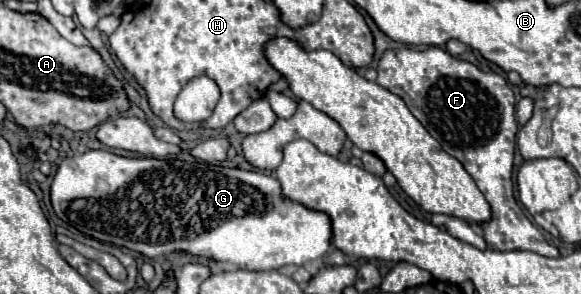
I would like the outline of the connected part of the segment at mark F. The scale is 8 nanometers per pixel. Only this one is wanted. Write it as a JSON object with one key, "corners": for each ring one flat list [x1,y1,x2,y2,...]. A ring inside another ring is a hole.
{"corners":[[442,47,428,49,390,49,378,61,376,83,402,97,412,115,426,131,442,143,442,149,456,157,492,207,492,219,482,223,484,239,498,251,526,249,544,257,560,257,558,247,550,245,538,227,524,215,514,199,512,161,516,147,514,91,498,73,484,73,468,61,454,59]]}

